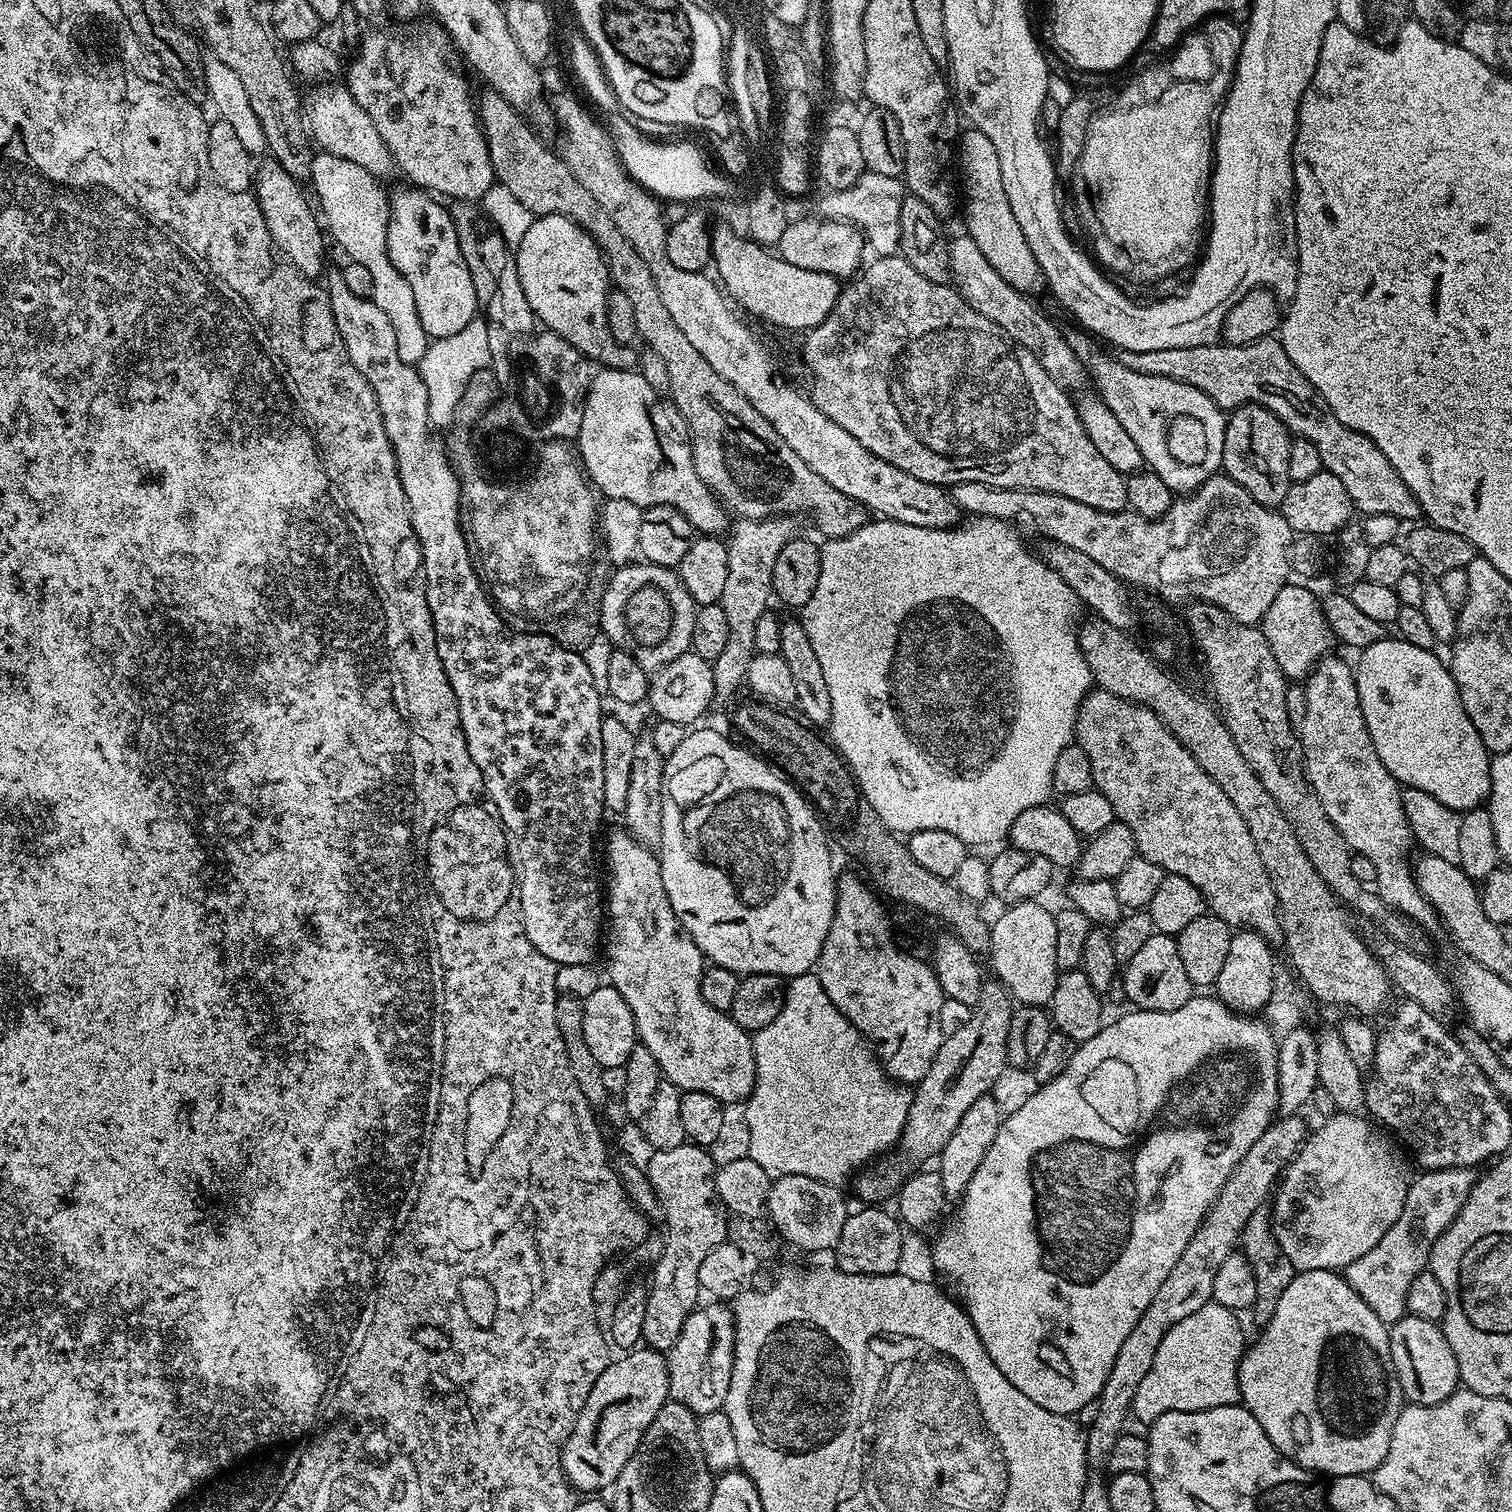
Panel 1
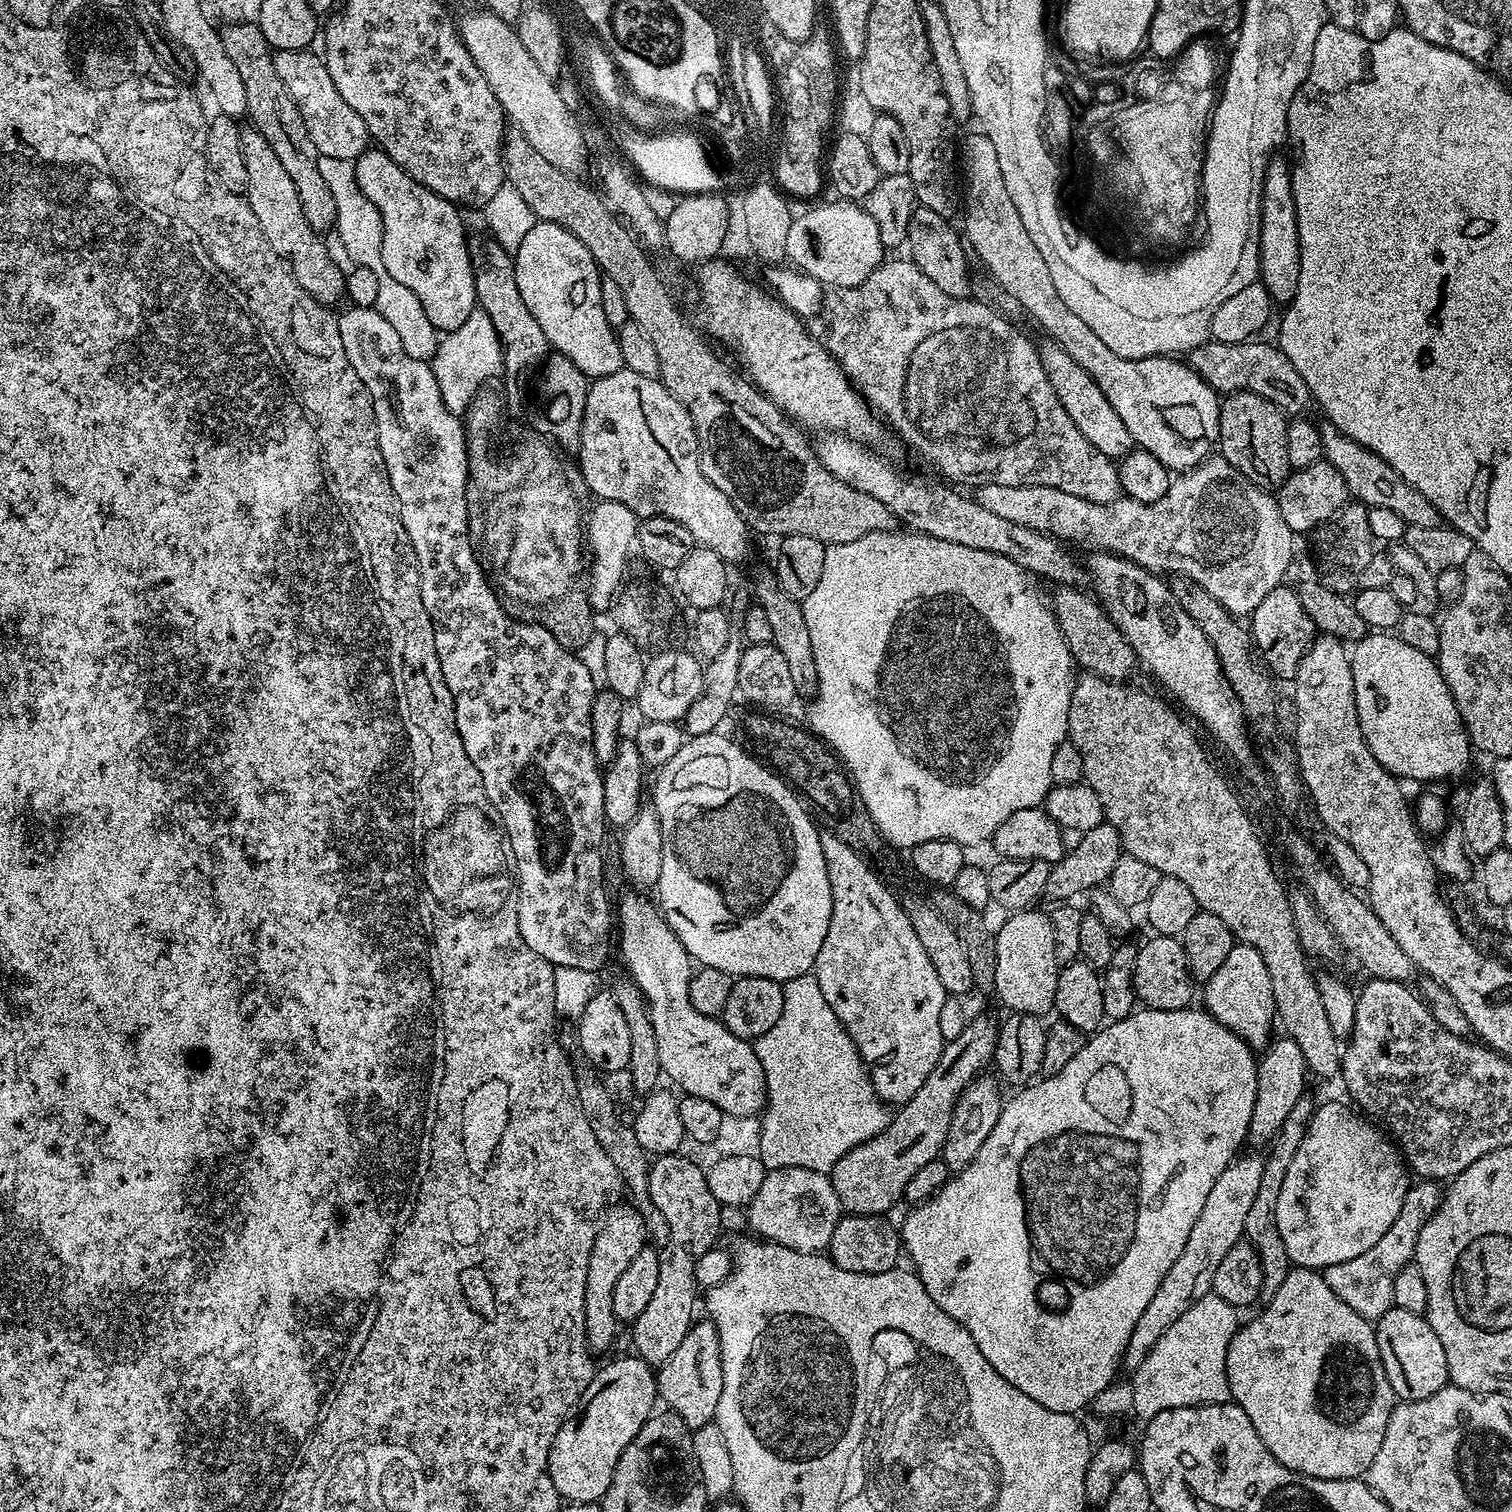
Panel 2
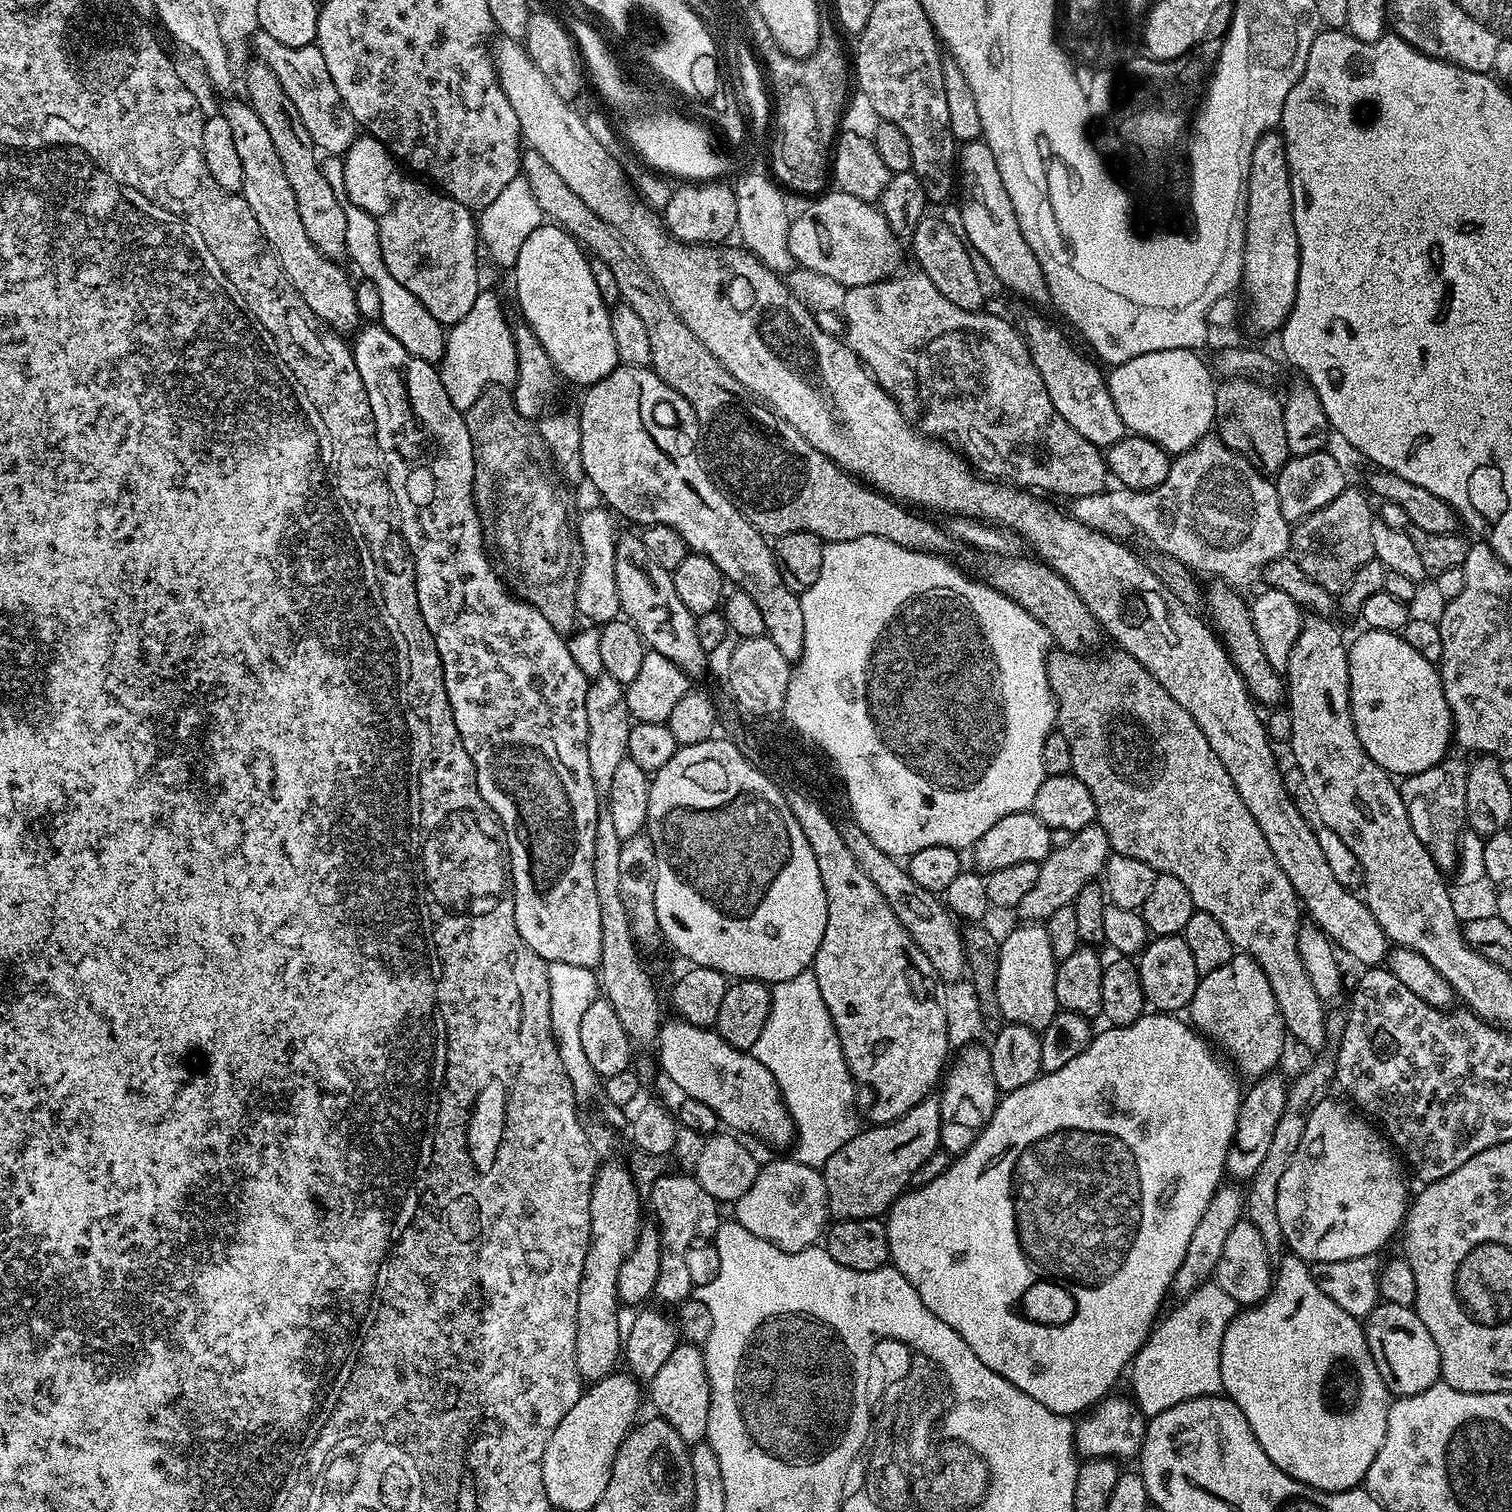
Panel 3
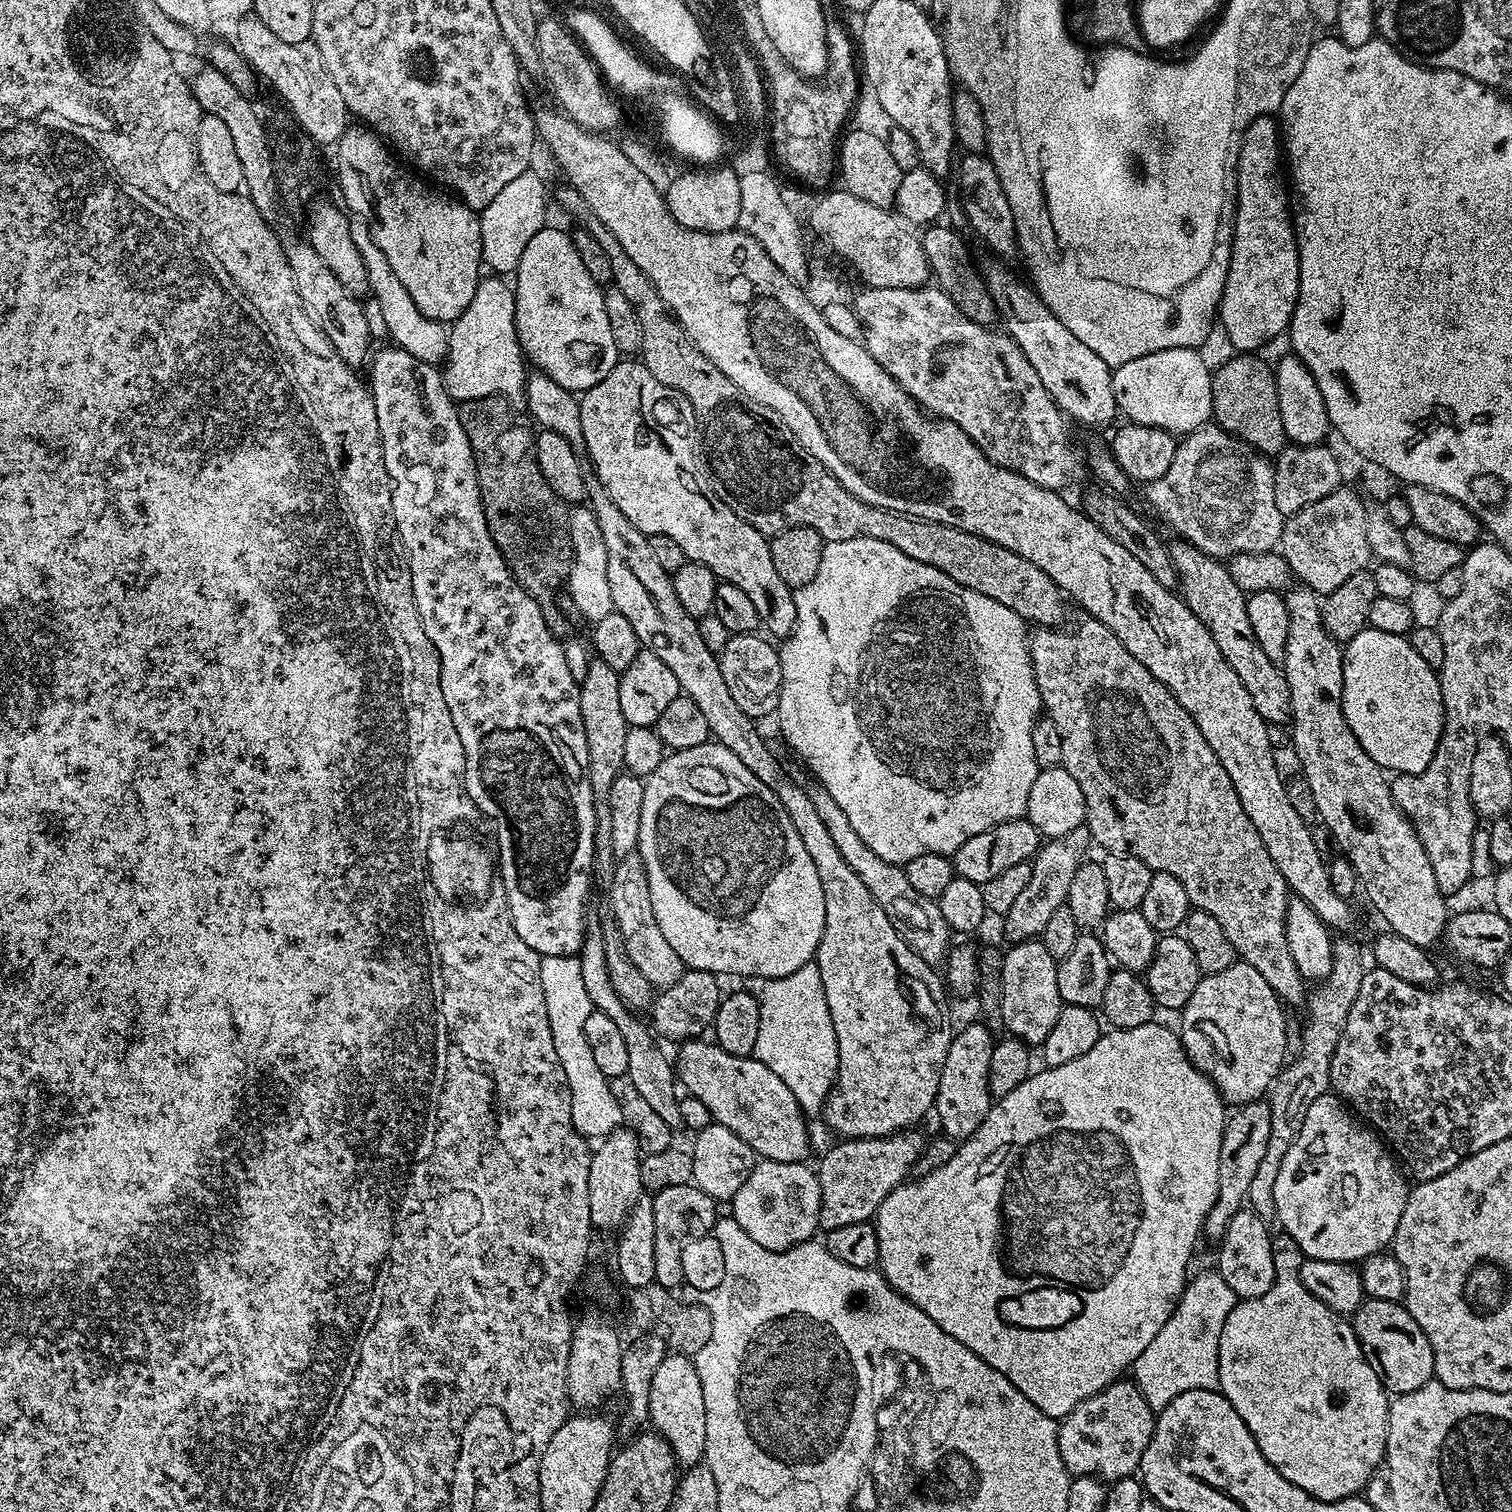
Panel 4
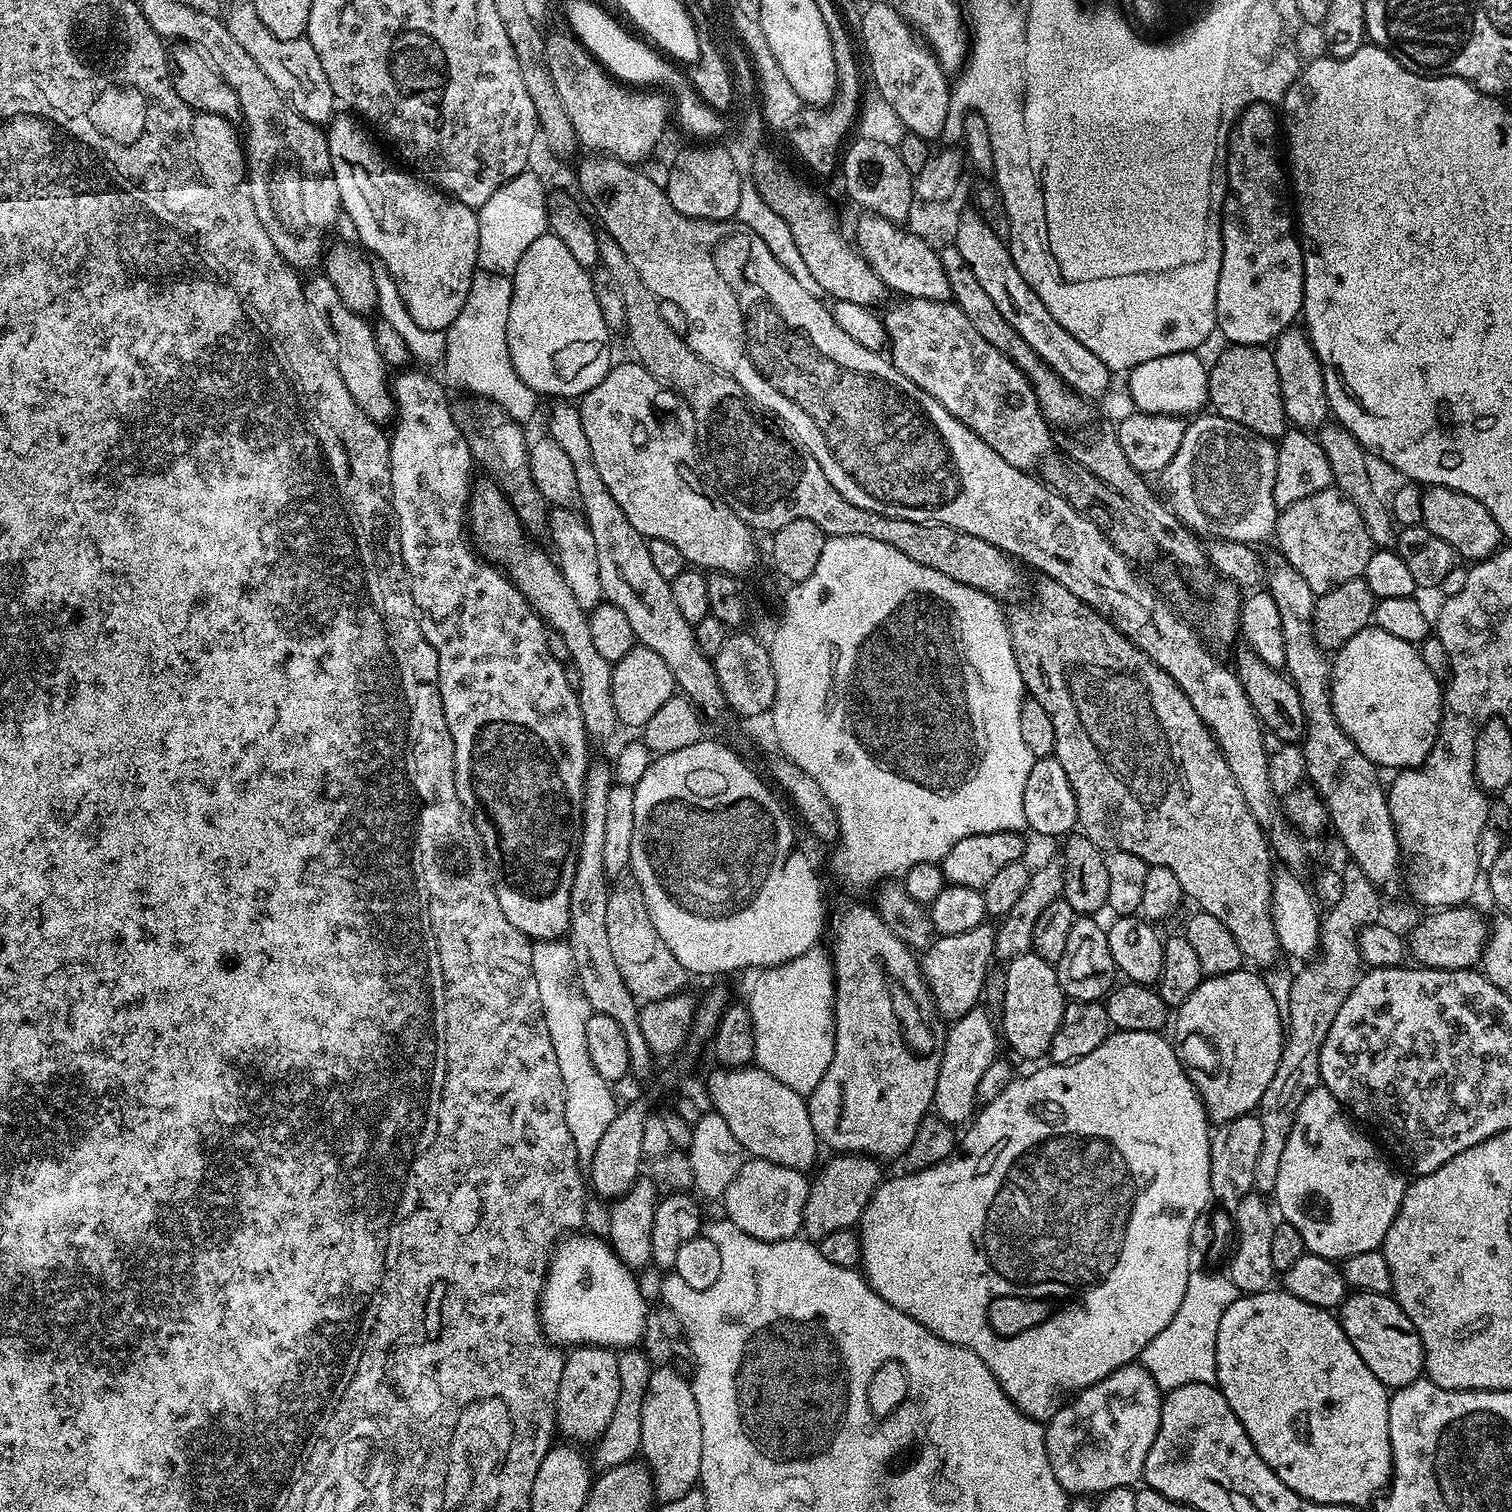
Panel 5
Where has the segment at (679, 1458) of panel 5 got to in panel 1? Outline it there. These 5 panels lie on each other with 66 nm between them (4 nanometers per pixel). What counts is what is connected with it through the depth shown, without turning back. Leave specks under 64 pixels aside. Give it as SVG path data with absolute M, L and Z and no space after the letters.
M712 1302L716 1304L708 1304L703 1308L703 1306L697 1306L688 1313L686 1322L682 1326L682 1334L678 1338L678 1342L674 1342L674 1346L668 1349L666 1353L666 1359L668 1362L668 1382L669 1382L669 1397L675 1403L686 1406L691 1412L696 1413L697 1417L705 1416L711 1412L721 1411L726 1402L726 1390L730 1390L730 1374L734 1370L734 1342L736 1341L736 1323L732 1317L732 1309L727 1303L724 1302Z

